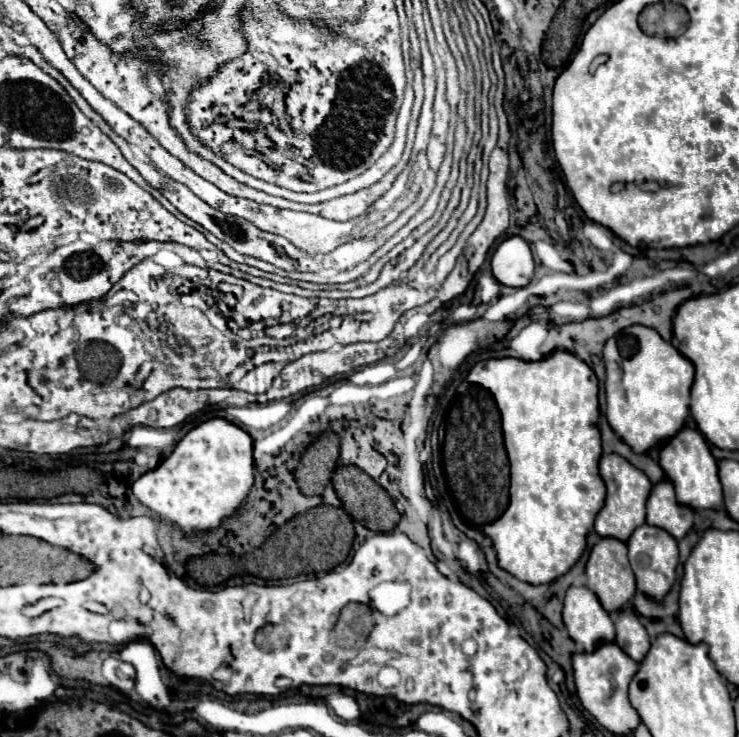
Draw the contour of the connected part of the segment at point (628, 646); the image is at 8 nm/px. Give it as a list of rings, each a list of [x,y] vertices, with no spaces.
[[[631,610],[619,612],[615,628],[617,628],[615,644],[619,644],[619,648],[623,648],[623,652],[627,652],[627,656],[631,656],[635,662],[641,662],[649,652],[651,640],[647,630],[639,622],[639,616]]]

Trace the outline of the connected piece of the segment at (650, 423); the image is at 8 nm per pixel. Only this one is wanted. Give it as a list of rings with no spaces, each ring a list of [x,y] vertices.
[[[631,326],[627,334],[639,340],[639,350],[631,358],[621,358],[617,338],[609,338],[603,348],[607,368],[607,420],[615,434],[631,446],[635,454],[645,454],[651,448],[667,442],[689,418],[689,390],[693,384],[693,364],[665,342],[653,328]]]

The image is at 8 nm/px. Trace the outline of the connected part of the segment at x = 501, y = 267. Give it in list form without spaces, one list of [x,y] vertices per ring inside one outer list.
[[[521,236],[507,238],[495,250],[491,258],[491,270],[493,270],[493,276],[505,286],[513,286],[513,288],[527,286],[535,270],[529,242]]]

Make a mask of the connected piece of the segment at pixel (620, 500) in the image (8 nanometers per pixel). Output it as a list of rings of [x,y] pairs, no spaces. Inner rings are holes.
[[[603,454],[599,470],[607,486],[607,498],[605,498],[605,506],[595,518],[595,532],[601,538],[617,538],[621,542],[627,542],[631,532],[645,522],[645,502],[649,498],[653,484],[641,470],[631,466],[619,454]]]

